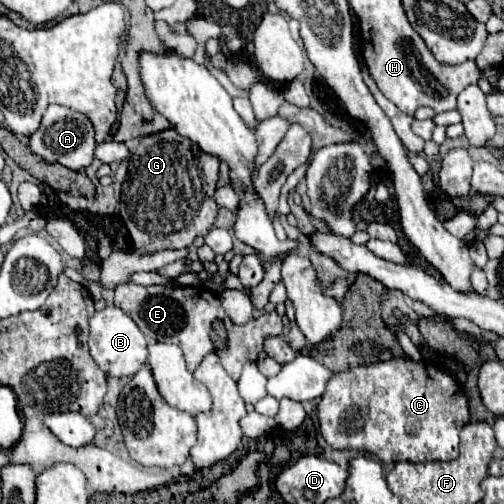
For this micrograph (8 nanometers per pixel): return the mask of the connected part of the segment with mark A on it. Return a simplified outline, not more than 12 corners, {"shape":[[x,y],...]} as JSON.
{"shape":[[51,104],[27,146],[47,164],[91,166],[95,128]]}

